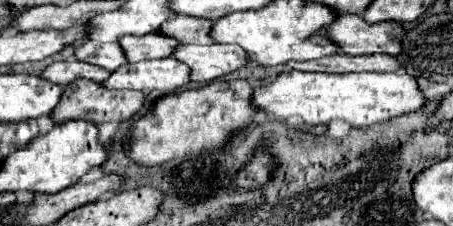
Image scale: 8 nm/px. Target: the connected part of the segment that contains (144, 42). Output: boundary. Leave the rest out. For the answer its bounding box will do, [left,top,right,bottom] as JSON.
[118,32,178,62]

